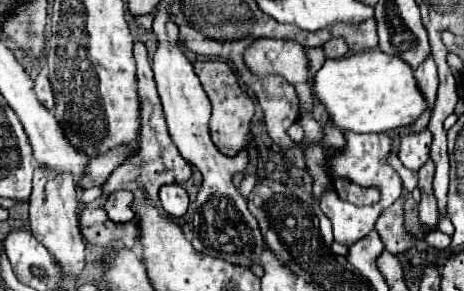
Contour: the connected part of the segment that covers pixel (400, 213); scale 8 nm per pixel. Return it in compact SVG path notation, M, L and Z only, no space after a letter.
M400 198L392 208L388 208L388 212L382 212L376 222L376 230L380 232L385 248L393 255L406 252L418 240L404 228L404 198Z

